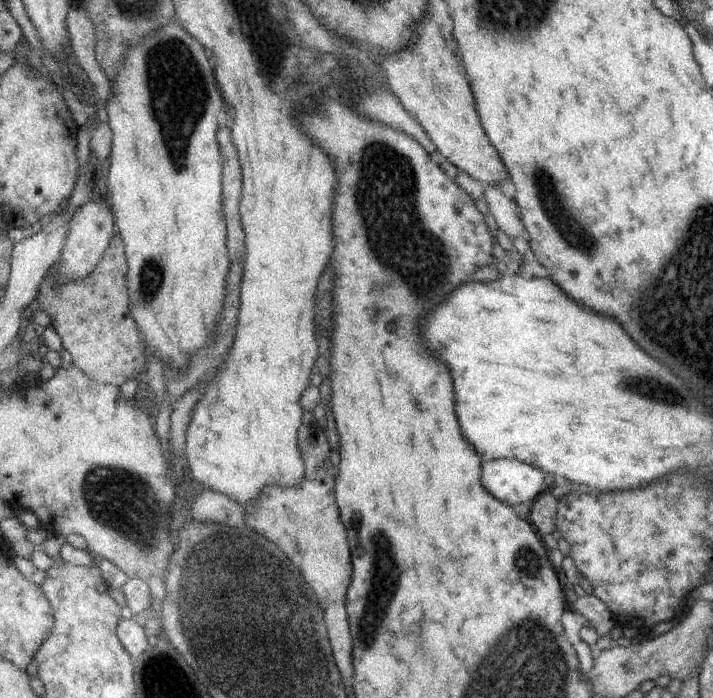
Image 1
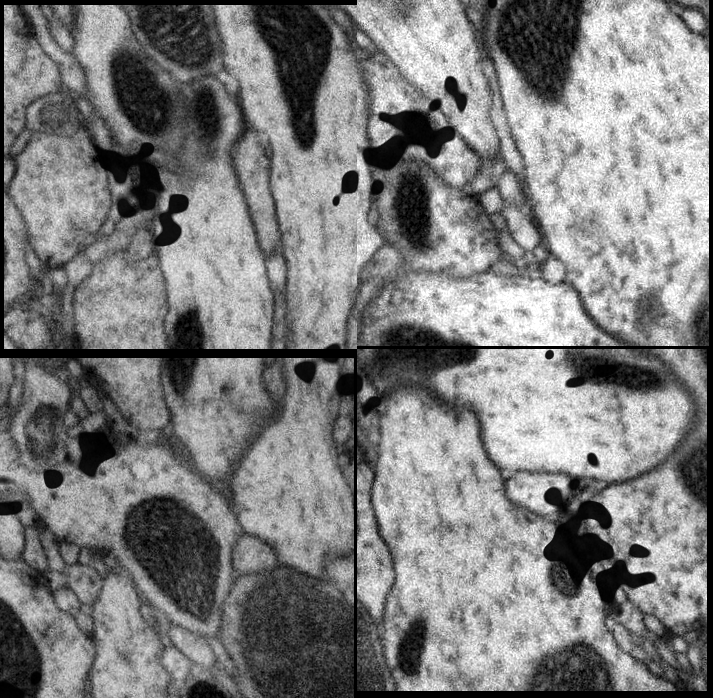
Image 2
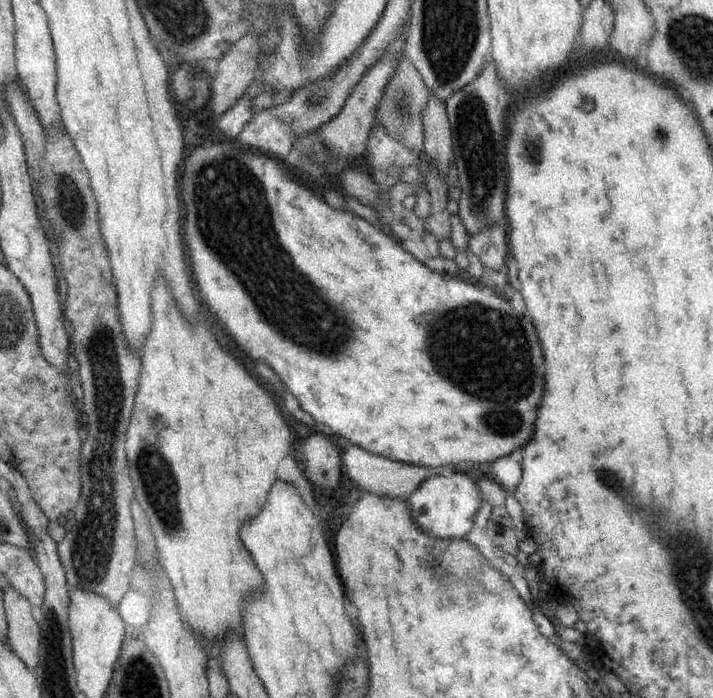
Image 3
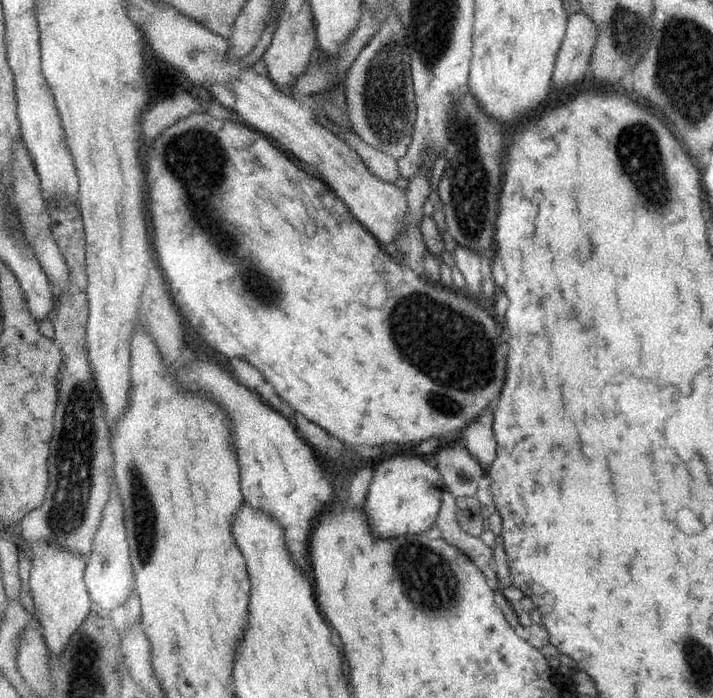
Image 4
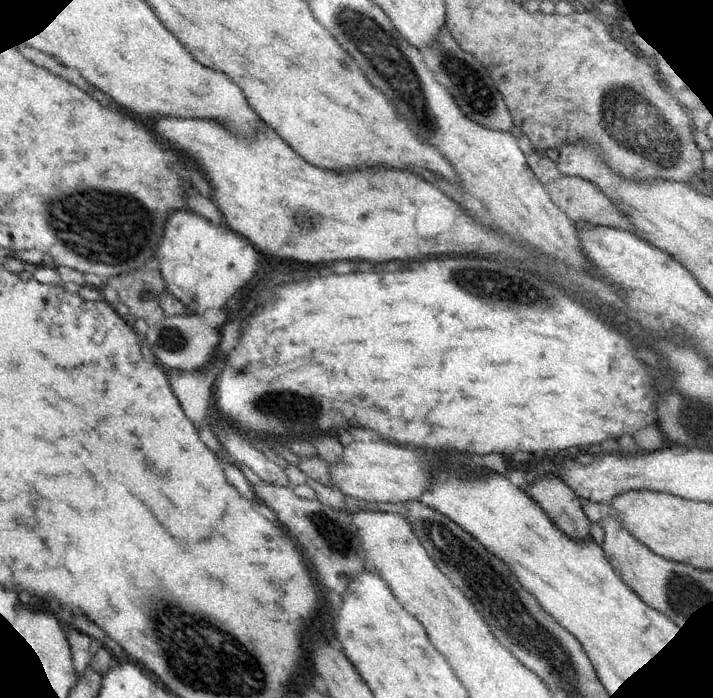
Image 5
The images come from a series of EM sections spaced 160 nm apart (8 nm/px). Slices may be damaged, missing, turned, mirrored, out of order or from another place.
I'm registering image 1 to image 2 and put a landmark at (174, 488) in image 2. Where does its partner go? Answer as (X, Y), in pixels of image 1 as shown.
(135, 456)

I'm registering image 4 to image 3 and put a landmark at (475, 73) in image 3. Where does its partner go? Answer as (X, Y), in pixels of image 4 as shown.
(460, 63)

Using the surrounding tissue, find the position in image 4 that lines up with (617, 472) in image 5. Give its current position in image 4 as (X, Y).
(218, 69)

